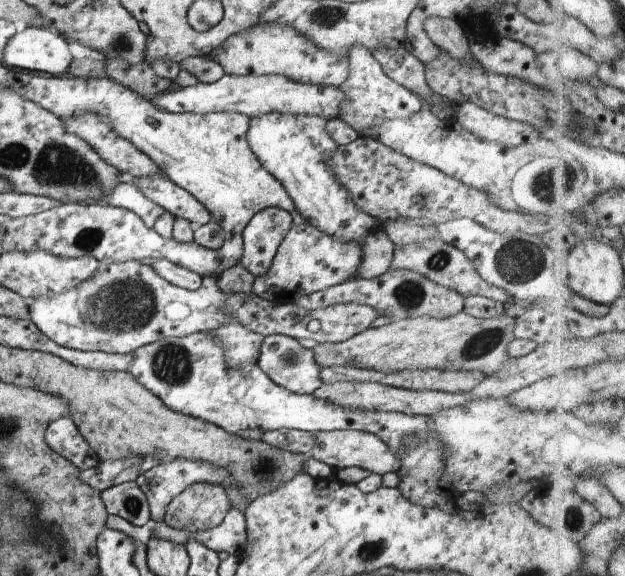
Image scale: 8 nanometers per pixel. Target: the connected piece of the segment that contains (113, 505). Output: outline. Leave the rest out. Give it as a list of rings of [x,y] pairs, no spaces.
[[[124,482],[101,491],[109,515],[128,521],[141,532],[151,522],[149,503],[138,482]]]

